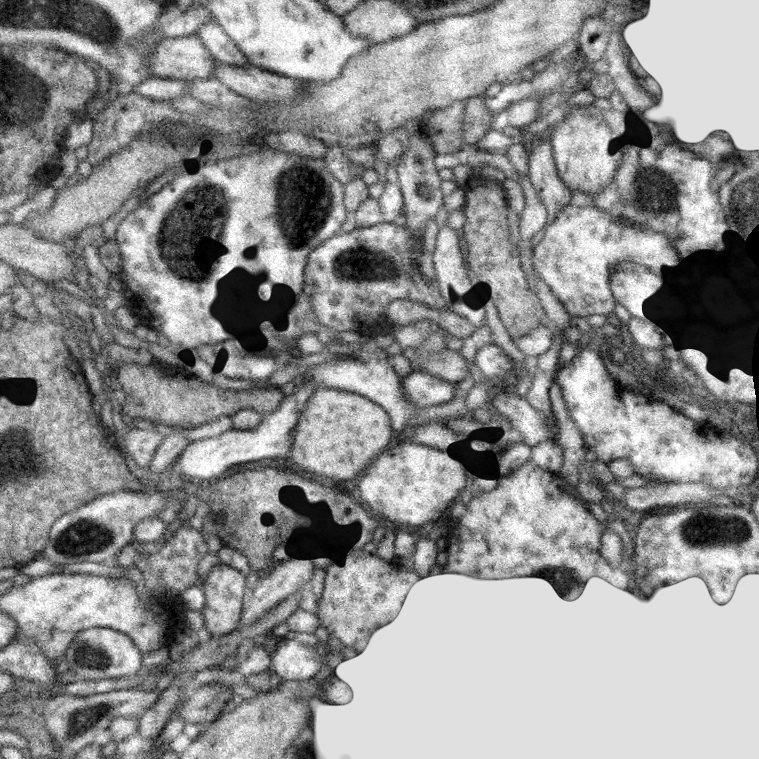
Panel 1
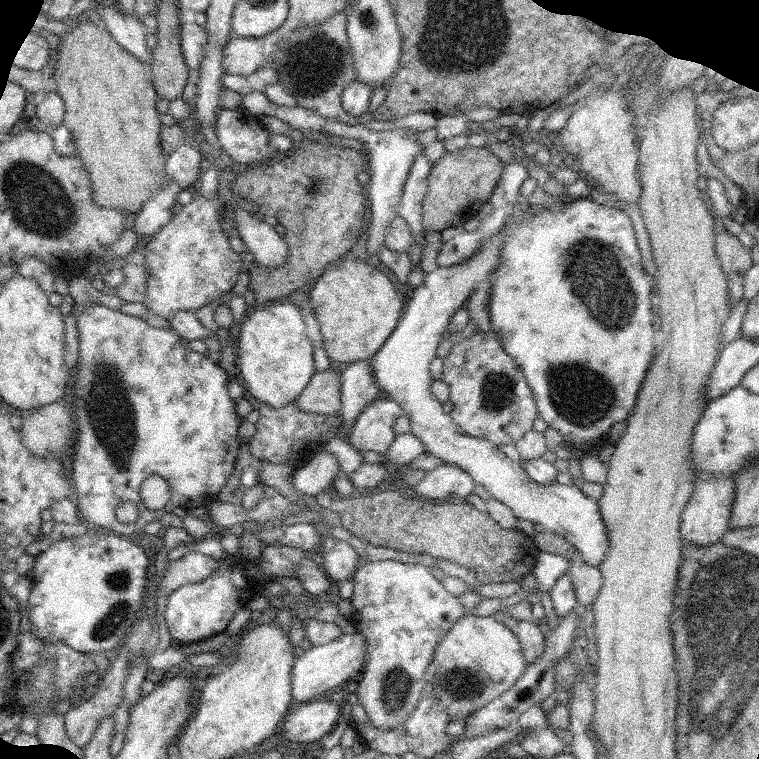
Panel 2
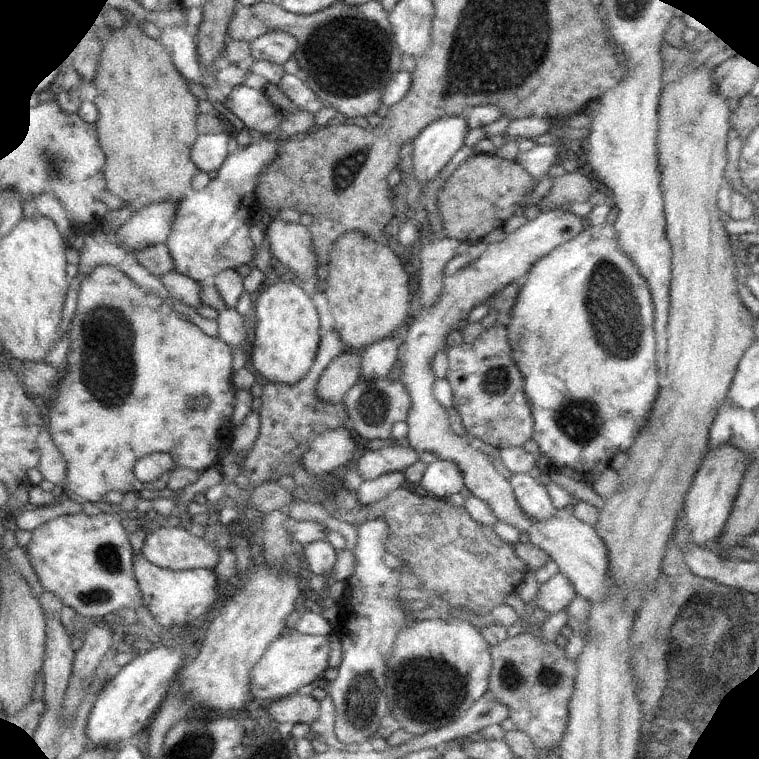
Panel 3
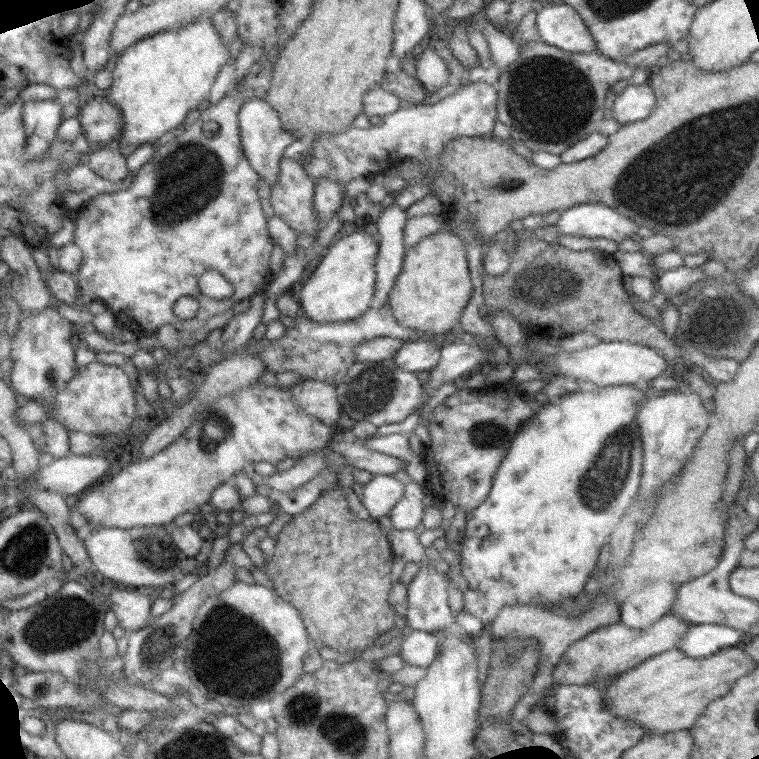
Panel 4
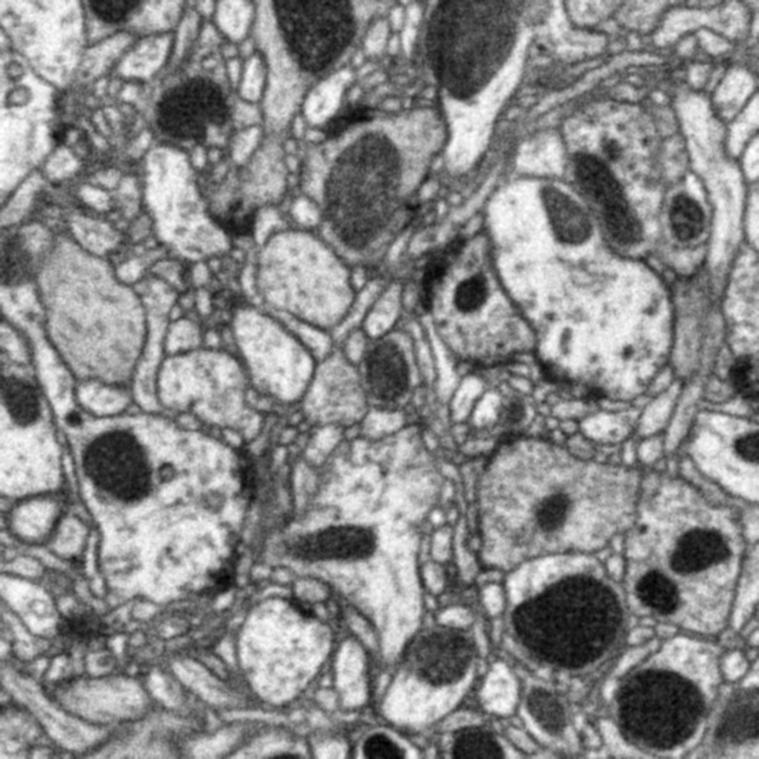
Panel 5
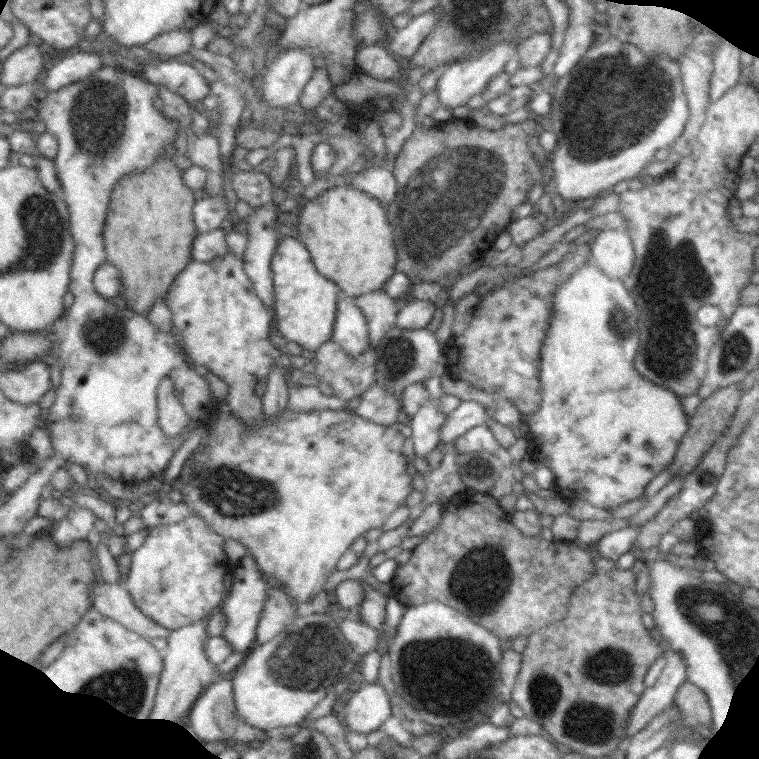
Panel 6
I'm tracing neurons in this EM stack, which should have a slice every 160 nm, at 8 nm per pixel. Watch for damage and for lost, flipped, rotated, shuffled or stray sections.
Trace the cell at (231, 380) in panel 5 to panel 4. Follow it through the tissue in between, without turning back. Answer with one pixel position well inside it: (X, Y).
(291, 193)

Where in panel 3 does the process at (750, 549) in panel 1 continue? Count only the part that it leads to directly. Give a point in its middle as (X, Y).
(86, 561)

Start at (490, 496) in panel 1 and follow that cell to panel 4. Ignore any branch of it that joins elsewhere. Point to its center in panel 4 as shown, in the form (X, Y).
(194, 206)

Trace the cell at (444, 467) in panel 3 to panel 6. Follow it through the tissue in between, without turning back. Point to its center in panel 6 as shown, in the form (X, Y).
(478, 439)

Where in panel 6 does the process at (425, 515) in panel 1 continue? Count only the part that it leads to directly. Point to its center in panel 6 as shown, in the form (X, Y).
(304, 311)

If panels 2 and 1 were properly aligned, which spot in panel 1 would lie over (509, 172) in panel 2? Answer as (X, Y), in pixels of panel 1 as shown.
(136, 353)

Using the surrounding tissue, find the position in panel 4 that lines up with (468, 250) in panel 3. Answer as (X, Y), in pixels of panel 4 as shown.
(528, 328)

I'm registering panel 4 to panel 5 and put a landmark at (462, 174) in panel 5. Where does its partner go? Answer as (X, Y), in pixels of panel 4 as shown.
(601, 372)

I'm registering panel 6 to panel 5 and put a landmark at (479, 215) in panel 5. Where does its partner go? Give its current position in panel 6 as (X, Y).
(540, 273)

